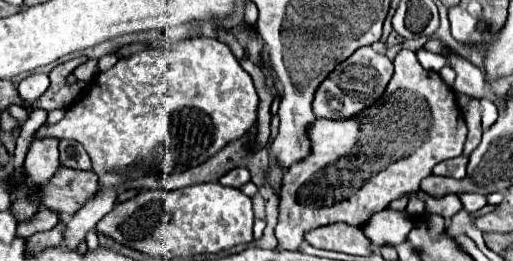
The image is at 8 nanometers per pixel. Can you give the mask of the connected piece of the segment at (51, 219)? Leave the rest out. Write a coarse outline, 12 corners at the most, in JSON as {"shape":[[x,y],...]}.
{"shape":[[42,208],[30,224],[18,226],[18,236],[28,238],[50,230],[60,222],[60,214]]}

